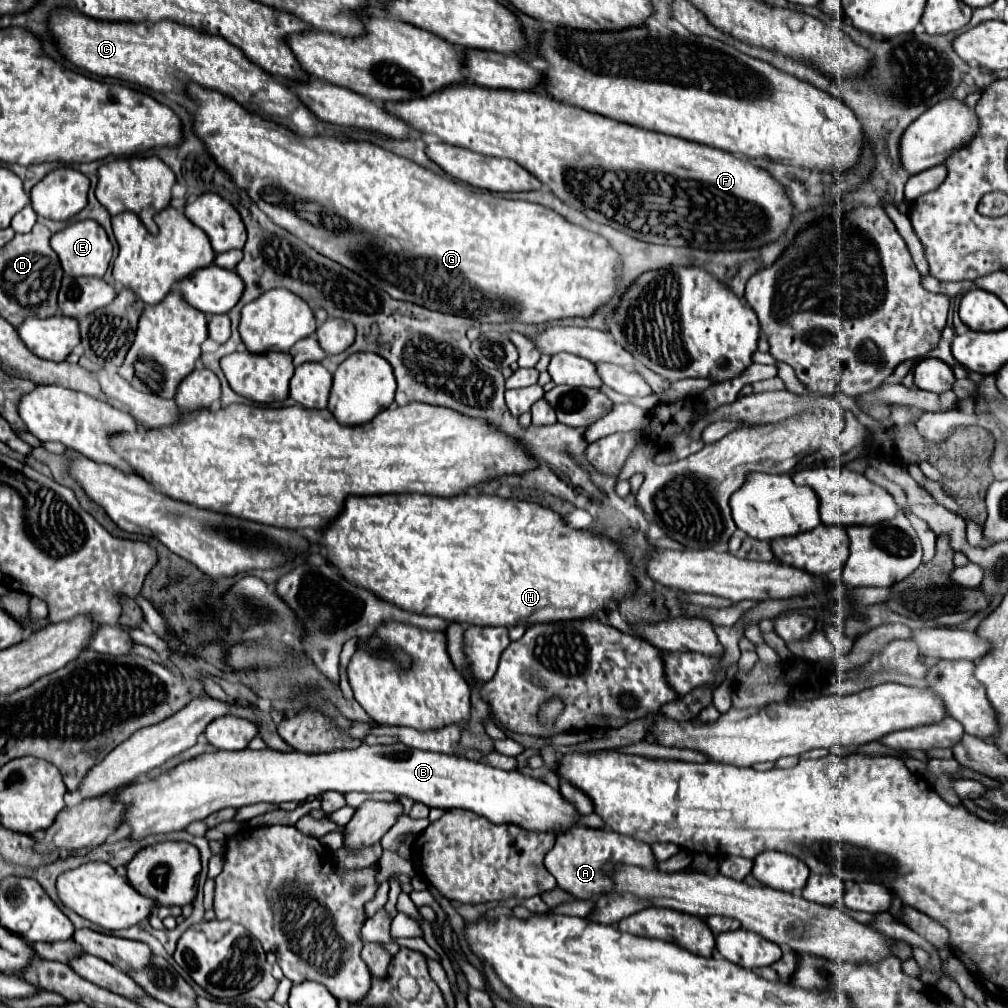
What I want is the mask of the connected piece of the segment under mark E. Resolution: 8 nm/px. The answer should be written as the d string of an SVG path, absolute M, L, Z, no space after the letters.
M80 220L80 222L66 226L64 230L52 234L50 244L60 258L62 270L68 276L98 276L98 278L102 278L112 260L112 244L106 236L106 230L96 220Z

